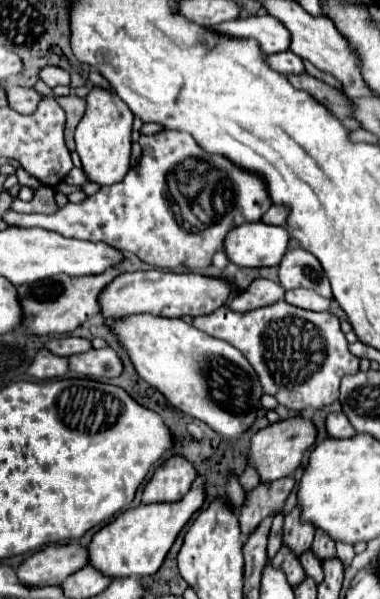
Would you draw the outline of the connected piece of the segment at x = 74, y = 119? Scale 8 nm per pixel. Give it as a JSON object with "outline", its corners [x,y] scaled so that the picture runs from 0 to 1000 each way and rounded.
{"outline":[[[174,159],[174,162],[147,162],[147,172],[168,182],[174,189],[174,245],[184,252],[195,252],[195,215],[205,209],[205,202],[216,199],[221,192],[221,182],[226,182],[226,169],[216,162],[200,162],[200,159]]]}

